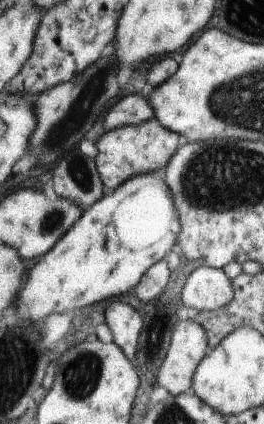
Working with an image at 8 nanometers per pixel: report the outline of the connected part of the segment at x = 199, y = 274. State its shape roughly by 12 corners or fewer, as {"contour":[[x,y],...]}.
{"contour":[[197,267],[182,290],[184,308],[226,309],[233,281],[223,269]]}

